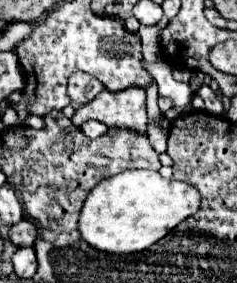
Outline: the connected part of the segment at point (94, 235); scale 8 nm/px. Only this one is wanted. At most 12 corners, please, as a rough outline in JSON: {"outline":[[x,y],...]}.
{"outline":[[128,169],[86,198],[96,250],[150,248],[200,210],[200,192]]}

